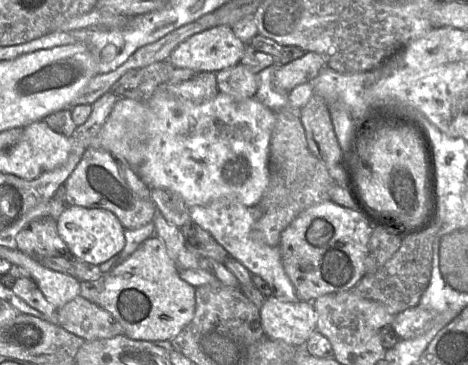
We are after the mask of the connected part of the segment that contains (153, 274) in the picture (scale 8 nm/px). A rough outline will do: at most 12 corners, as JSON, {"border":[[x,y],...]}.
{"border":[[157,236],[104,274],[96,304],[130,339],[166,342],[195,288]]}

